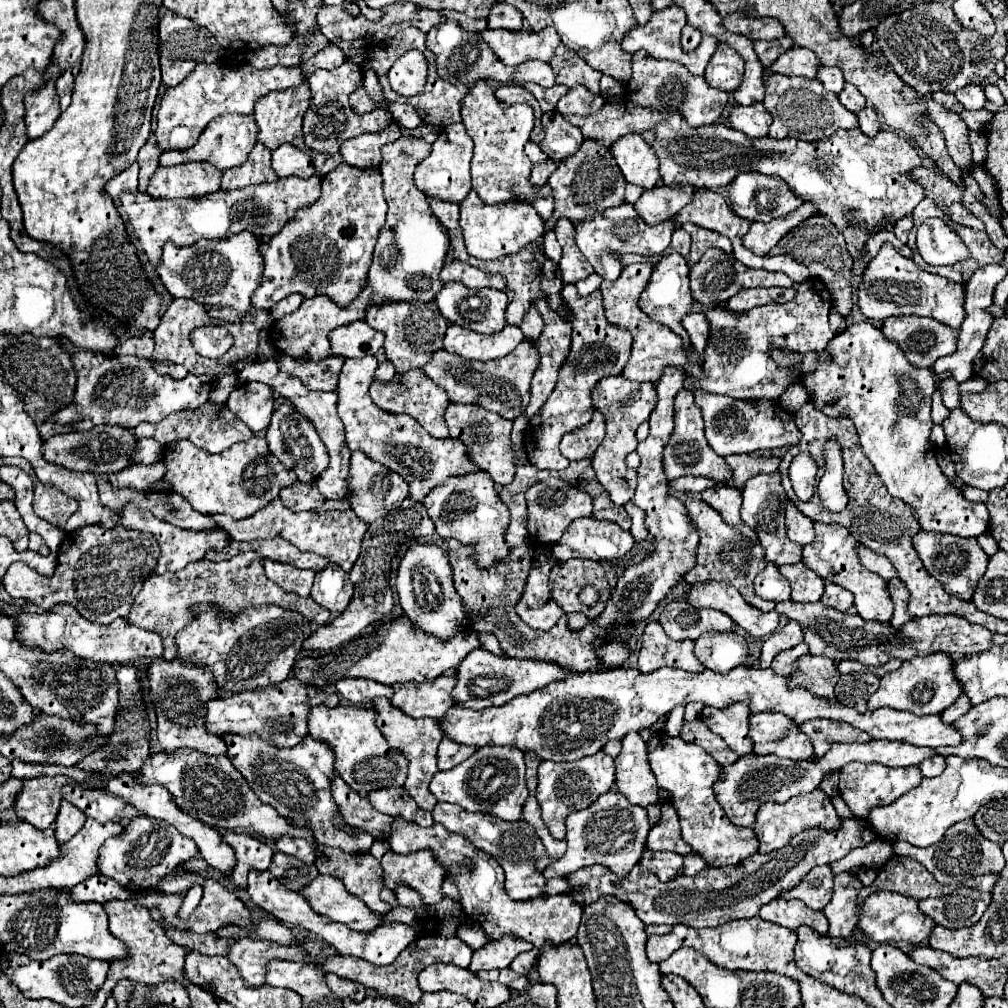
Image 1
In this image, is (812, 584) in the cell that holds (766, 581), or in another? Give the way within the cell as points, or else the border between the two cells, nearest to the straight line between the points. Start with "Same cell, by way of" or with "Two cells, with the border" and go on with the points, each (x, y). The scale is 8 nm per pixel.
Two cells, with the border (776, 565), (776, 567), (779, 569), (779, 572), (789, 581), (789, 584), (791, 585), (792, 600)

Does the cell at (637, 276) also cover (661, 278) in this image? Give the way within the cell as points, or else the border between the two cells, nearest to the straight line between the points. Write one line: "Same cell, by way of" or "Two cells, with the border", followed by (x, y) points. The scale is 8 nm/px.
Two cells, with the border (653, 265), (651, 277), (646, 288), (641, 292), (638, 305), (649, 318), (652, 318), (659, 324), (668, 326), (674, 332)

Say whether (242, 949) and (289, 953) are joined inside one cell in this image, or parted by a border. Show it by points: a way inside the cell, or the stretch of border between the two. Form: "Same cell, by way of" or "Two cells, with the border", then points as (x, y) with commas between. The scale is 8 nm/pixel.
Same cell, by way of (243, 947), (255, 951)

